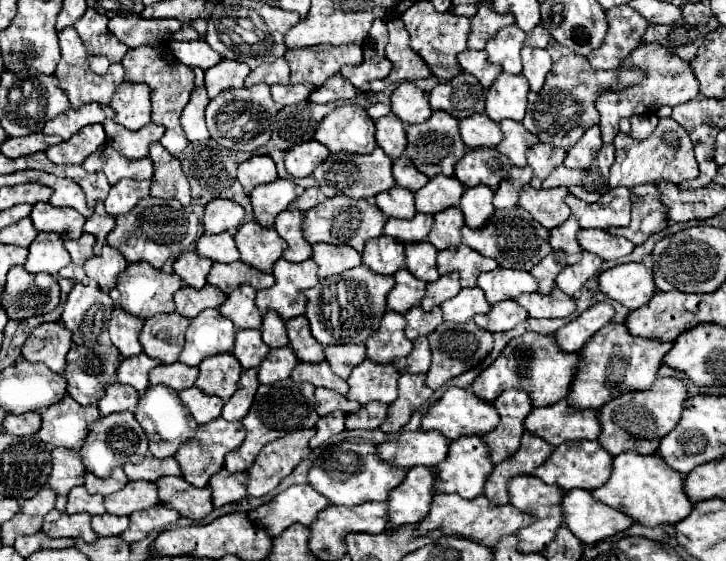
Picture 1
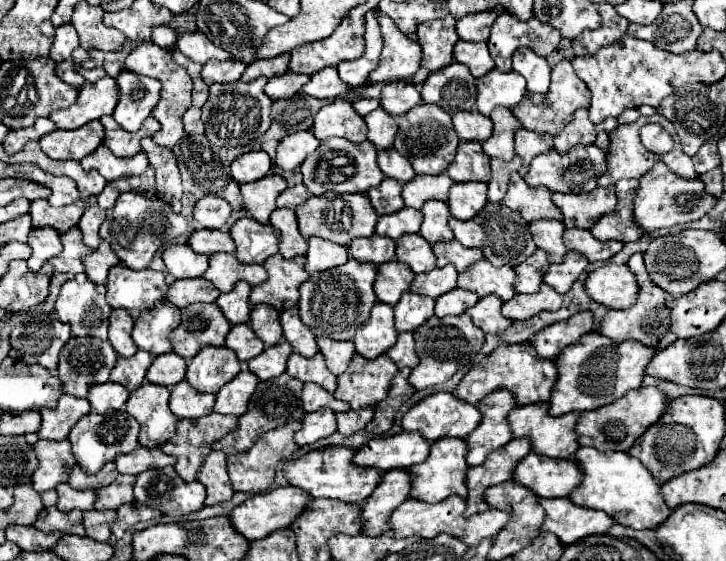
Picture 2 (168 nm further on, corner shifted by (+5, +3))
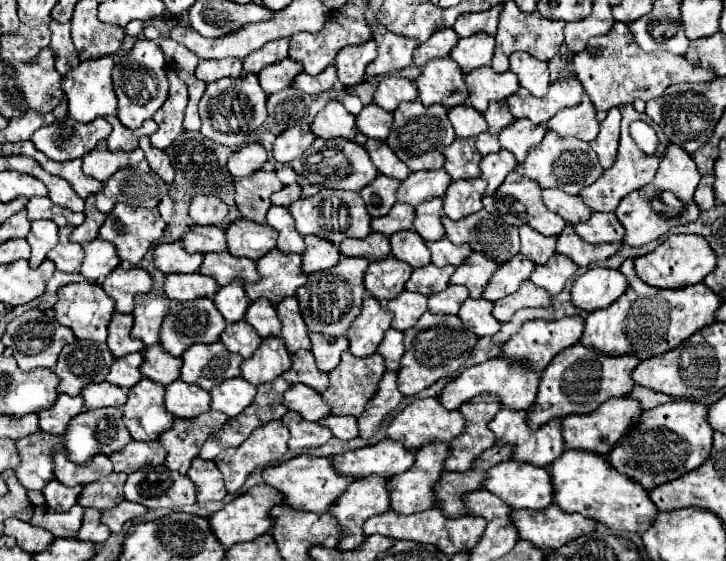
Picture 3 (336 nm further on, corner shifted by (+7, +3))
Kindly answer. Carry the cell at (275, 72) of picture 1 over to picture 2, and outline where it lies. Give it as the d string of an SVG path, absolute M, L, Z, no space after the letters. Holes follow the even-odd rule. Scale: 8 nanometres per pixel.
M278 55L278 57L272 57L272 59L258 59L254 63L250 63L246 67L246 71L242 73L242 81L252 81L256 77L280 77L282 73L288 71L288 61L290 61L290 55Z

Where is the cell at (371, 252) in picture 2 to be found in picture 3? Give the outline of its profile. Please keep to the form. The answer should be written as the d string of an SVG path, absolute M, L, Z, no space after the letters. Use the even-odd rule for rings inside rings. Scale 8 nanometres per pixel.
M370 233L364 239L344 239L338 247L346 257L364 257L368 261L378 261L390 255L390 241L382 233Z

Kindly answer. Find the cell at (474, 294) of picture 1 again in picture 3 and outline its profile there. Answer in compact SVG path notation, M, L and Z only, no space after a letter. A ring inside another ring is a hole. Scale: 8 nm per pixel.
M448 285L448 289L428 297L428 309L432 313L448 313L448 315L456 315L460 305L468 299L468 289L464 289L462 285Z

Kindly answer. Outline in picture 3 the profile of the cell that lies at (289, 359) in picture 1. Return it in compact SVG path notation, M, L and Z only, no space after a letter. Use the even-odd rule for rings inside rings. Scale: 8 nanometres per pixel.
M266 337L254 357L242 363L242 377L252 385L268 383L292 367L290 353L280 337Z

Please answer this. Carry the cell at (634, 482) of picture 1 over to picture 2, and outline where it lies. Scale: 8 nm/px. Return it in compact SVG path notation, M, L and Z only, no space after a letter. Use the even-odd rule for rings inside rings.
M580 447L578 453L574 453L574 459L584 471L584 481L570 493L570 501L576 505L606 511L616 523L632 529L656 529L674 511L666 505L660 493L662 481L654 481L650 471L628 453L602 453L590 447Z

